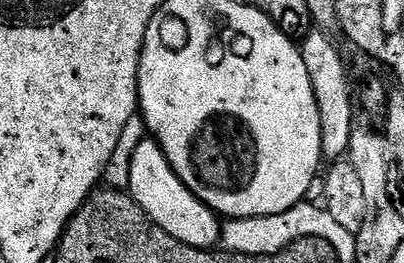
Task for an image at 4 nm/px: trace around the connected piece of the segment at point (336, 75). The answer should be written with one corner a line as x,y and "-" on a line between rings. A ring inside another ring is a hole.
316,28
303,35
300,55
302,60
306,60
306,72
310,72
314,100
318,100
318,120
322,120
322,155
328,160
340,160
347,155
350,136
354,129
354,92
348,88
348,70
344,67
344,58
328,34
331,33

